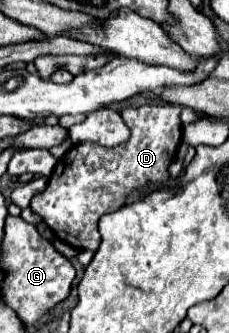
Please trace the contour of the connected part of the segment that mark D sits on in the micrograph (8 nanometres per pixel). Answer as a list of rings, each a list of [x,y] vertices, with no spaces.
[[[143,105],[121,111],[131,129],[127,143],[101,147],[97,143],[73,145],[55,165],[45,191],[33,197],[31,209],[53,229],[55,237],[75,249],[97,251],[97,221],[101,215],[123,207],[125,197],[147,183],[165,183],[169,163],[177,157],[181,145],[181,107],[179,105]]]

